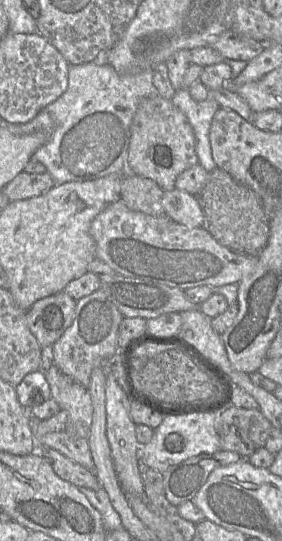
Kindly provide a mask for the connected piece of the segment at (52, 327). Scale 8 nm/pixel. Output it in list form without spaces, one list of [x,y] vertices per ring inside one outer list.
[[[66,292],[36,301],[26,311],[26,322],[29,330],[41,347],[53,346],[64,331],[72,324],[76,300]]]

